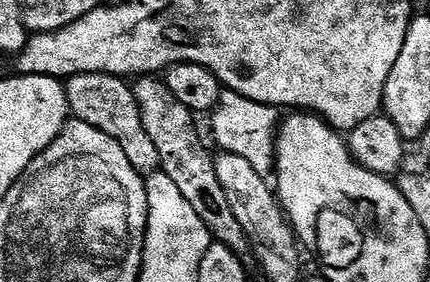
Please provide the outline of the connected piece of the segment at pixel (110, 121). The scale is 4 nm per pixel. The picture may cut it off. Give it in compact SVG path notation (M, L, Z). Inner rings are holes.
M77 74L66 81L65 87L67 107L74 119L84 120L89 126L113 138L125 150L126 157L138 172L150 174L159 168L157 146L153 146L153 142L149 142L149 134L145 134L135 93L126 79L109 74Z

